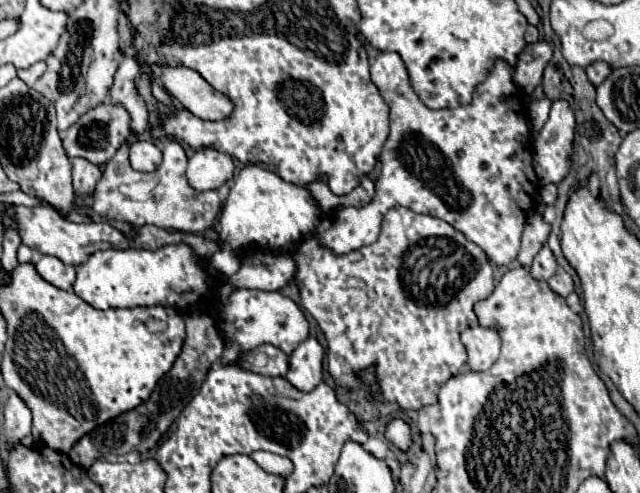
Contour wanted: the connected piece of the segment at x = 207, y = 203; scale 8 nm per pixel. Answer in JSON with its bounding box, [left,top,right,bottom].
[96,142,222,232]

